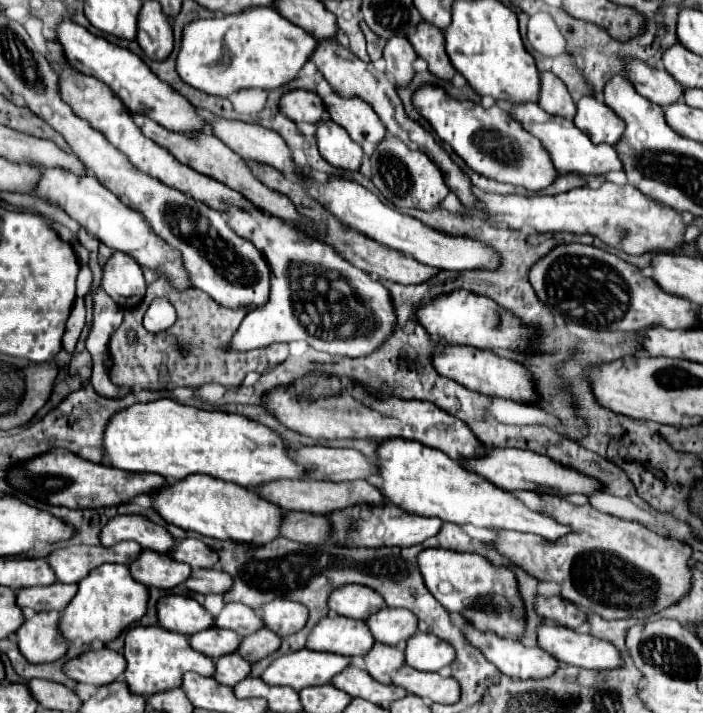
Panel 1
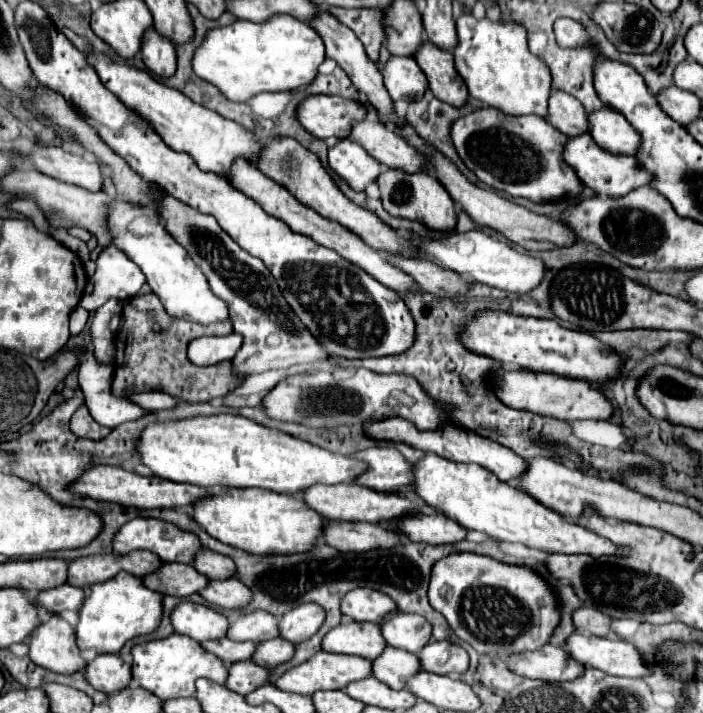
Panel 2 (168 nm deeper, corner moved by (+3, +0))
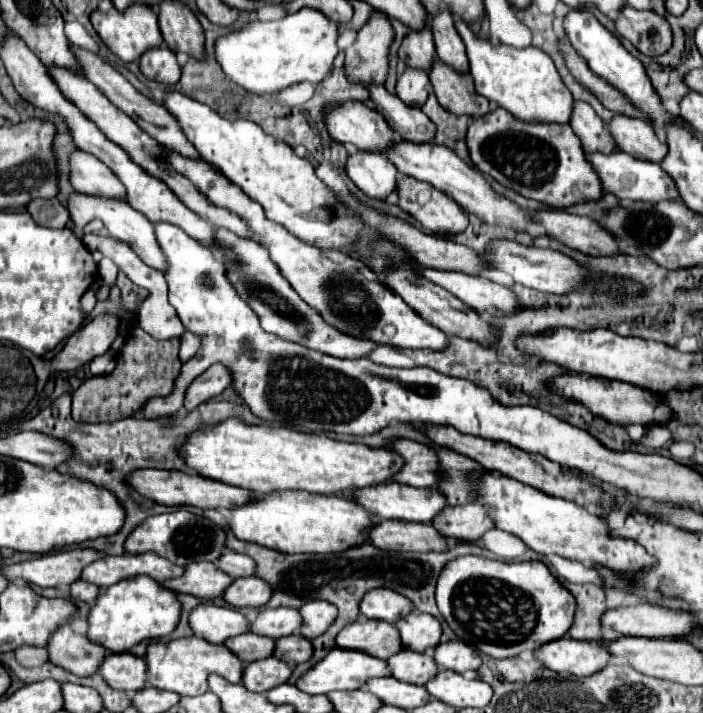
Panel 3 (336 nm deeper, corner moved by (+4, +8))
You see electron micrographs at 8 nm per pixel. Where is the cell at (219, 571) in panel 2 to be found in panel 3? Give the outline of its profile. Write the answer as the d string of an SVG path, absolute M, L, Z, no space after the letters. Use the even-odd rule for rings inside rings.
M235 551L221 553L221 557L215 561L215 565L223 573L227 573L231 579L251 577L253 571L255 571L255 563L247 555L241 555L241 553L235 553Z

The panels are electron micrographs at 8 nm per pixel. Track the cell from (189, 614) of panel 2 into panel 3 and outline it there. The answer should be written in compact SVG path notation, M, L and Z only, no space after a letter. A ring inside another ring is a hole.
M199 603L189 613L189 627L197 637L211 643L223 643L223 639L247 631L247 619L233 607Z

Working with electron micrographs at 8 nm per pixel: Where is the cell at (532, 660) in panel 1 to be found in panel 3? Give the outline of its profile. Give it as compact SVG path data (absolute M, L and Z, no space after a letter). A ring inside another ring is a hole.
M569 637L545 643L535 651L535 659L555 673L587 677L607 665L609 655L597 641L575 641Z

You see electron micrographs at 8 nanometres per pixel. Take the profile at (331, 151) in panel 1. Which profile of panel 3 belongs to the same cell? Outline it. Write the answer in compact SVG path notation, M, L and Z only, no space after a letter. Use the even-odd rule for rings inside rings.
M355 151L347 157L349 179L373 199L387 199L395 191L395 167L379 151Z

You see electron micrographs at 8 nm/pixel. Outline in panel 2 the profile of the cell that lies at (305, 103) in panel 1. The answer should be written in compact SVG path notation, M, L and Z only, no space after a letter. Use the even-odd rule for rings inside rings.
M312 95L298 107L298 121L318 139L348 139L352 123L368 115L360 101L336 95Z

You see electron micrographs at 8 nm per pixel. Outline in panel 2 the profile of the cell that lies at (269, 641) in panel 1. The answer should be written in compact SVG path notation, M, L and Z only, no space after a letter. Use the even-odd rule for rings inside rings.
M276 637L276 639L270 639L270 641L264 641L258 645L252 661L254 663L260 663L262 667L268 667L268 669L274 669L282 663L286 663L288 659L292 659L292 643L288 643L286 639L282 637Z

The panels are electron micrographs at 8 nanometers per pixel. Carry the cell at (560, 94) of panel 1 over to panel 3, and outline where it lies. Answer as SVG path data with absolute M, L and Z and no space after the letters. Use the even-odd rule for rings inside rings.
M573 101L573 113L569 119L573 133L581 139L585 151L613 151L615 141L611 139L603 119L585 101Z

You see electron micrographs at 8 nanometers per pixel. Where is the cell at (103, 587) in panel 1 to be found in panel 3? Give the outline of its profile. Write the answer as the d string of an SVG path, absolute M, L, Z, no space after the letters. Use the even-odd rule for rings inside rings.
M137 575L133 579L123 579L115 585L101 589L87 615L87 637L113 653L123 653L143 639L169 635L179 621L179 613L181 603L177 601L173 591L167 591L147 575Z

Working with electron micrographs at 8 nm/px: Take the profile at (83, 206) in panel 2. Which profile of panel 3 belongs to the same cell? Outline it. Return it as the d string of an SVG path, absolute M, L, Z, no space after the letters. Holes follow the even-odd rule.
M71 193L67 197L67 209L71 213L71 219L73 219L74 234L82 239L84 236L84 227L93 221L93 219L101 219L103 225L107 227L109 235L119 239L119 241L125 241L125 243L131 243L133 251L143 259L143 263L147 263L149 267L163 267L163 255L159 255L159 245L155 243L155 233L153 233L153 223L149 219L145 219L143 213L135 211L127 201L123 199L115 199L115 197L99 197L99 195L85 195L85 193Z

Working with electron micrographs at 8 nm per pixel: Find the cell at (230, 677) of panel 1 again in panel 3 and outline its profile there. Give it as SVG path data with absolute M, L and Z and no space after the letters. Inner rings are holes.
M267 657L243 665L243 685L255 693L263 693L267 691L267 687L285 683L289 675L291 675L291 667L275 657Z

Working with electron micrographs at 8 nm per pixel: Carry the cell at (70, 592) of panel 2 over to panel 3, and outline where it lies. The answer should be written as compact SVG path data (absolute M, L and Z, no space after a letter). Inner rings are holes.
M77 579L75 583L71 583L69 593L71 593L71 599L73 599L73 601L85 601L85 603L91 605L91 603L95 601L95 595L99 593L99 587L97 587L97 585L91 585L91 583L87 583L87 581Z

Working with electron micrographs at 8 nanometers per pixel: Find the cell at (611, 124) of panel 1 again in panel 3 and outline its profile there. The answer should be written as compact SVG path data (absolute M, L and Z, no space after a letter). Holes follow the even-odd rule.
M615 113L607 123L607 129L613 135L617 149L633 157L659 163L659 159L663 159L663 151L667 151L667 147L663 147L663 141L643 119Z

